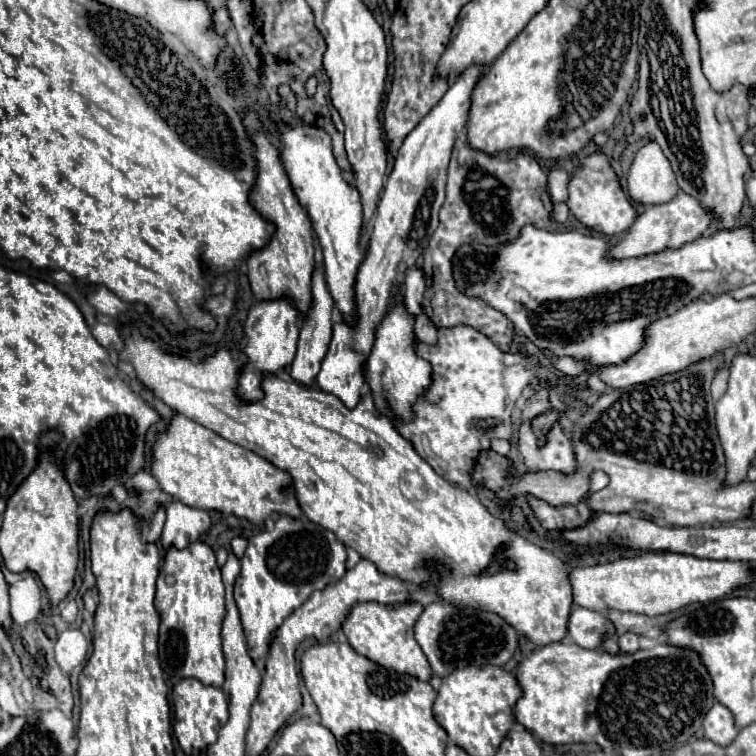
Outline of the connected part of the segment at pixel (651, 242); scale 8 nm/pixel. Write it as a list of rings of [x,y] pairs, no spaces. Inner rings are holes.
[[[680,191],[672,201],[662,205],[648,207],[634,223],[632,227],[612,245],[608,251],[608,259],[626,259],[626,257],[646,257],[652,253],[660,253],[664,249],[680,249],[686,243],[696,241],[700,235],[704,235],[710,229],[712,215],[700,207],[700,203],[690,197],[688,193]]]

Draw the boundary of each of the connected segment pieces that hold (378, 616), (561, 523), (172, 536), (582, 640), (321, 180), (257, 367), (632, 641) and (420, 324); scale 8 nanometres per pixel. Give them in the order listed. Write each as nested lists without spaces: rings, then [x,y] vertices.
[[[408,601],[408,603],[400,603],[400,605],[382,605],[382,603],[356,603],[346,621],[342,623],[342,631],[348,639],[348,643],[364,657],[368,657],[370,661],[386,667],[386,669],[394,669],[398,673],[408,673],[418,677],[420,681],[430,681],[432,677],[432,669],[420,649],[420,645],[414,639],[414,623],[418,621],[420,613],[424,611],[424,607],[416,601]]]
[[[528,497],[528,503],[536,517],[540,519],[542,527],[548,531],[574,529],[584,525],[592,517],[592,511],[588,509],[586,503],[578,503],[574,507],[550,507],[548,503],[534,497]]]
[[[172,499],[168,505],[166,505],[166,525],[164,525],[164,531],[162,531],[162,545],[164,549],[168,549],[170,545],[174,545],[176,549],[184,549],[188,547],[192,541],[200,539],[208,527],[210,527],[210,513],[204,511],[204,509],[192,509],[176,499]]]
[[[572,607],[568,619],[568,635],[576,645],[584,649],[596,649],[608,633],[614,633],[614,627],[602,613],[584,607]]]
[[[280,123],[282,131],[282,163],[288,171],[290,183],[294,187],[296,197],[302,207],[308,211],[312,225],[318,233],[322,253],[324,253],[324,269],[328,291],[334,297],[342,317],[352,323],[354,321],[354,279],[358,273],[358,265],[364,259],[364,249],[360,247],[360,227],[362,227],[362,205],[360,195],[354,187],[350,187],[336,165],[332,155],[332,141],[324,129],[316,129],[310,125],[288,127]]]
[[[288,297],[258,301],[252,305],[252,309],[248,313],[244,331],[248,335],[248,345],[244,349],[248,359],[246,359],[246,365],[240,373],[238,393],[240,393],[240,397],[254,401],[254,399],[262,397],[262,391],[260,391],[262,375],[276,375],[286,365],[292,363],[292,359],[296,355],[298,333],[300,333],[300,311],[296,309],[296,305]]]
[[[632,631],[620,635],[620,639],[618,639],[620,651],[622,651],[622,653],[634,653],[634,651],[638,651],[638,649],[640,649],[638,639],[640,639],[640,635],[638,635],[638,633],[632,633]]]
[[[420,313],[420,315],[416,317],[414,331],[416,331],[416,337],[418,337],[420,341],[430,343],[430,345],[436,343],[436,327],[434,327],[434,323],[432,323],[424,313]]]

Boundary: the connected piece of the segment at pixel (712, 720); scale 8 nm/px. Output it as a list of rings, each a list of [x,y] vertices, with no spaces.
[[[714,703],[708,711],[708,717],[704,717],[704,733],[718,745],[730,745],[738,735],[732,711],[722,703]]]

